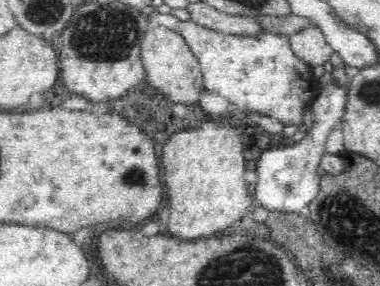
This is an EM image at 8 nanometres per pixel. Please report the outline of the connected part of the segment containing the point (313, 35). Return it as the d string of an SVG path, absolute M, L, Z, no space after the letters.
M314 25L293 34L289 42L295 57L312 68L325 64L334 53L323 32Z

